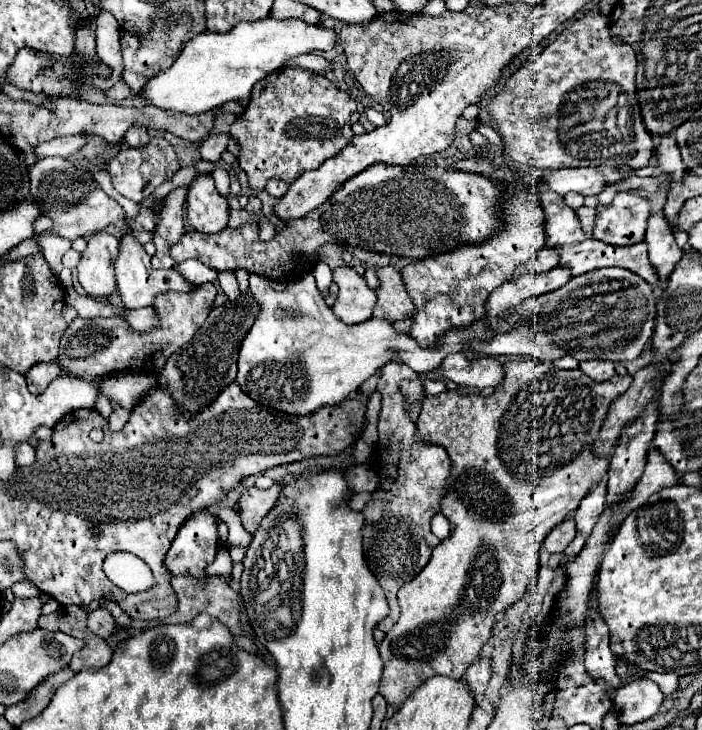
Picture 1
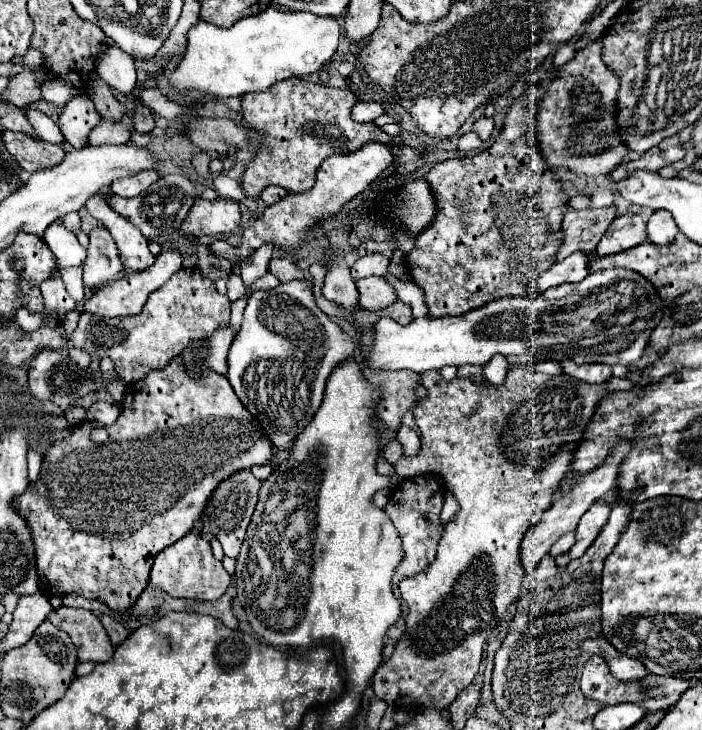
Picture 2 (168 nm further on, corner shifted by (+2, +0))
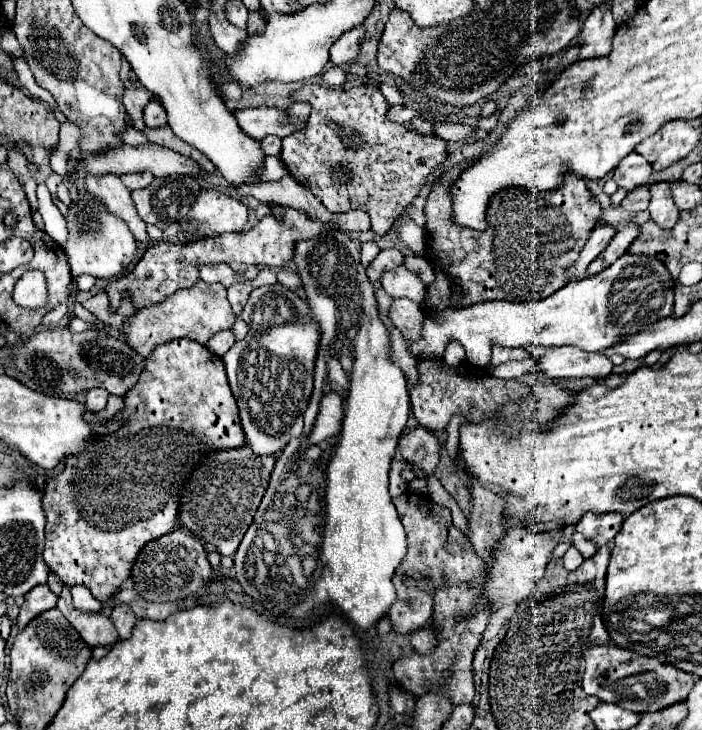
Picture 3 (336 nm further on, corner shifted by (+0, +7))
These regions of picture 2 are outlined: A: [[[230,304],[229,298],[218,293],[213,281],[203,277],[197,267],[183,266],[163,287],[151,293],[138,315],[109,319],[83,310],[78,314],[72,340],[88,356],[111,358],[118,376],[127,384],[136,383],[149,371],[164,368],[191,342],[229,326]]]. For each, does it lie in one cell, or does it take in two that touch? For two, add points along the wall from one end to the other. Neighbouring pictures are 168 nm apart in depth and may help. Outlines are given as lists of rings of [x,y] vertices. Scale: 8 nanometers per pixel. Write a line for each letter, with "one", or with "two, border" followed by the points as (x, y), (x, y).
A: one

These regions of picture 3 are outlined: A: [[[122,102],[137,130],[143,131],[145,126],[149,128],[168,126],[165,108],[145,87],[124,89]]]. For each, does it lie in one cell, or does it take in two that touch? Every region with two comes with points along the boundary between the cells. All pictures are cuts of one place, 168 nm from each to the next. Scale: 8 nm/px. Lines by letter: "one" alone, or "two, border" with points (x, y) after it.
A: two, border (151, 96), (142, 112), (142, 120), (145, 125)

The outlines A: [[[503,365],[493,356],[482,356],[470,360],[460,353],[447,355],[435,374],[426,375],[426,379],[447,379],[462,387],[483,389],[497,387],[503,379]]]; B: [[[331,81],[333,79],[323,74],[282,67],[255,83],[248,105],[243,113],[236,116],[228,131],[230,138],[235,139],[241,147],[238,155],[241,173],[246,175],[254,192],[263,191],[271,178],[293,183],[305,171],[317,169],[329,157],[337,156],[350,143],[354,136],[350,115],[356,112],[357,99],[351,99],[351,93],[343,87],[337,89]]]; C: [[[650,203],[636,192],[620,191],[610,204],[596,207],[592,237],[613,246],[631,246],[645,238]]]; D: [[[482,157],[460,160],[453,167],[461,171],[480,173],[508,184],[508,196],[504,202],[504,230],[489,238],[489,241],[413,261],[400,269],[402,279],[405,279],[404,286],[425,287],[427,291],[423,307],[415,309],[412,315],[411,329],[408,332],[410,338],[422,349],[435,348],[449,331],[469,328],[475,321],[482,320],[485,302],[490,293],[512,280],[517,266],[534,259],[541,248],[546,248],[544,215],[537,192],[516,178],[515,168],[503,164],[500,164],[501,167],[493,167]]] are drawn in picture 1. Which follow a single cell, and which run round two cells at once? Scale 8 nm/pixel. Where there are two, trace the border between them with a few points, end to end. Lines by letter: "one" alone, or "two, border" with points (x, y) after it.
A: one
B: one
C: one
D: one

